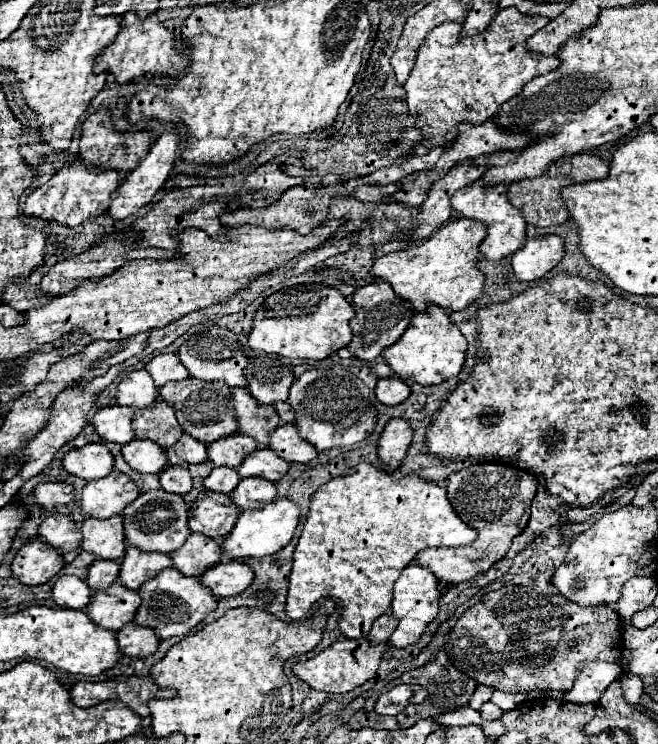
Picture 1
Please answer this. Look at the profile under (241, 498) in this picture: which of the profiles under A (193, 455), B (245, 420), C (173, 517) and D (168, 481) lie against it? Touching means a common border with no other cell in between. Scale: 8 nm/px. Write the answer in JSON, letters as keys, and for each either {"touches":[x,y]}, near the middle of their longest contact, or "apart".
{"A":"apart","B":"apart","C":"apart","D":"apart"}

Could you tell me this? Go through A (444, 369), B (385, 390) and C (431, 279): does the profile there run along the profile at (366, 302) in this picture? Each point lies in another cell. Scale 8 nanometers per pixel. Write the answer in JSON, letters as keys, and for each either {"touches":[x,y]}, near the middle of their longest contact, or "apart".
{"A":{"touches":[401,335]},"B":"apart","C":{"touches":[396,293]}}

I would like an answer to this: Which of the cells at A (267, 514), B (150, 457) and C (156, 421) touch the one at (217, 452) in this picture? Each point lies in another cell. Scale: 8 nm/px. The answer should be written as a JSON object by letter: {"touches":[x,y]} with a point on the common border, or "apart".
{"A":"apart","B":"apart","C":"apart"}

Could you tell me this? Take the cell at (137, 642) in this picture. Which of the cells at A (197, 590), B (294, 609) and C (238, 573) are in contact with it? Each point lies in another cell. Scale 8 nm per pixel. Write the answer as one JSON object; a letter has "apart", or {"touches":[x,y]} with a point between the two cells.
{"A":{"touches":[148,627]},"B":"apart","C":"apart"}

